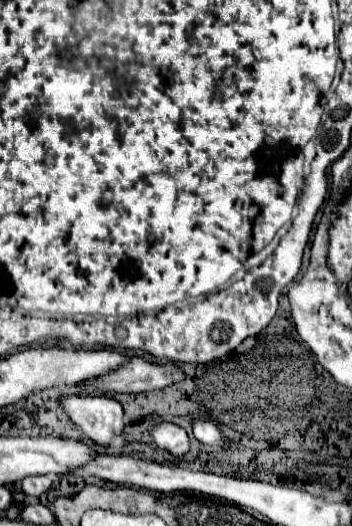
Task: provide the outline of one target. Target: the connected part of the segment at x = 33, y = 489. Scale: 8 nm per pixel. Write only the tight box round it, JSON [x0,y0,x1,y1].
[22,475,52,495]

